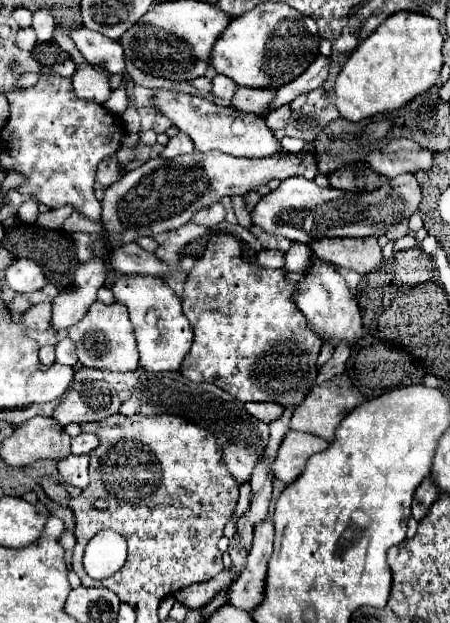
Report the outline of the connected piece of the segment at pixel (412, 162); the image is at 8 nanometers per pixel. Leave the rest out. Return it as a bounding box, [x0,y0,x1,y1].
[366,139,434,179]

